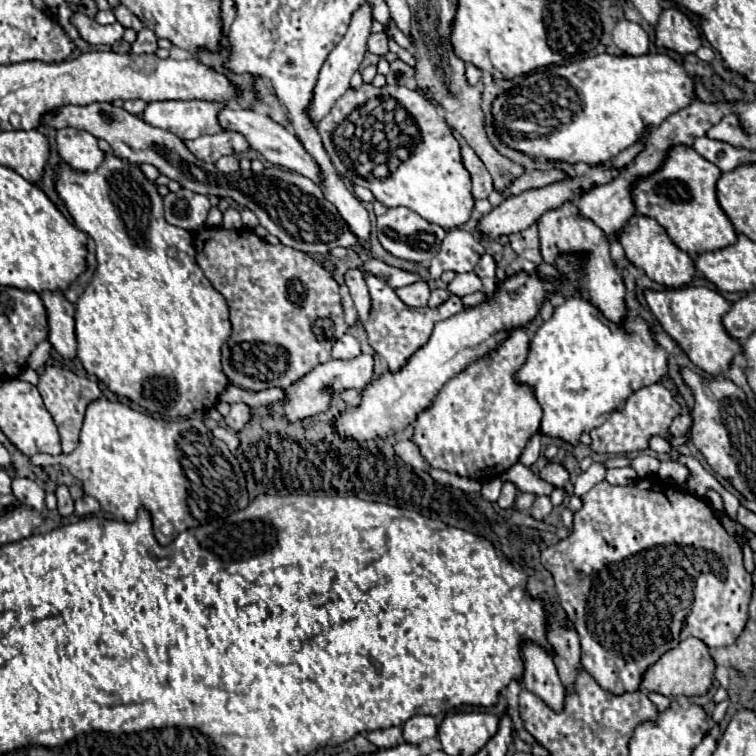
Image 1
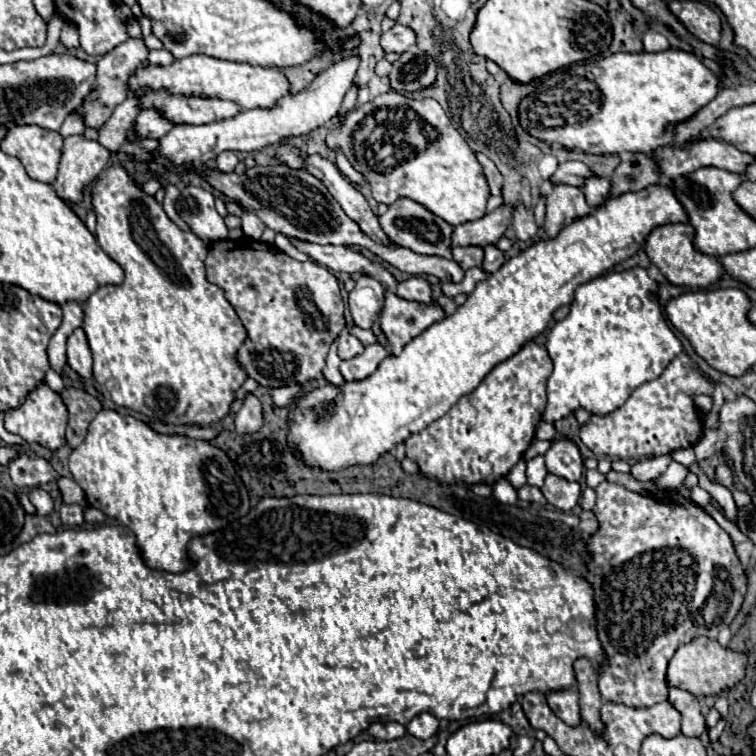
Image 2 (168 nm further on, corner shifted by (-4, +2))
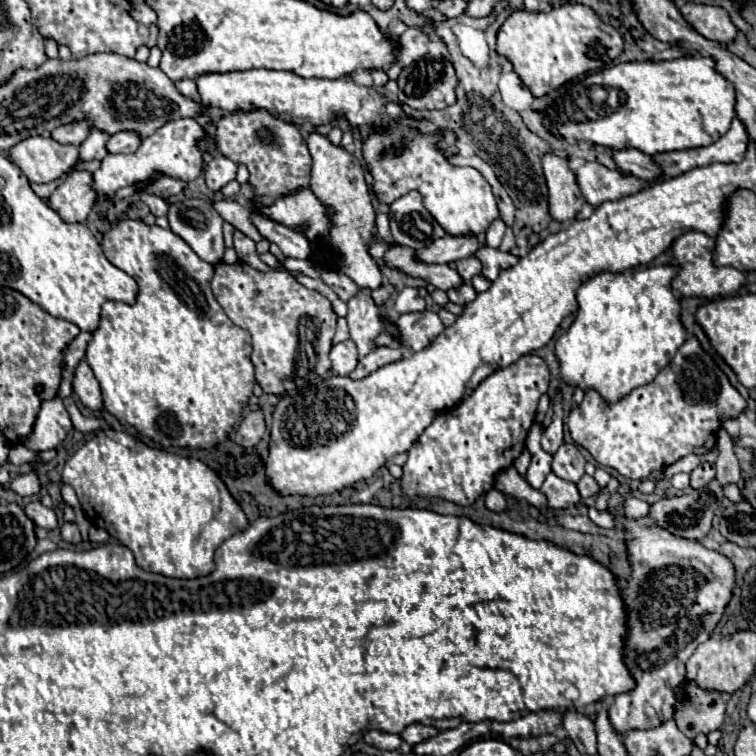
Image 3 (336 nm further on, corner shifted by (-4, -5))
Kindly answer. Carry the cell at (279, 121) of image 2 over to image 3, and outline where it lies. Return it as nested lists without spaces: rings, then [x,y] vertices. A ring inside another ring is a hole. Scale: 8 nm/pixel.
[[[181,118],[167,122],[153,136],[145,138],[137,152],[131,154],[107,154],[101,168],[93,174],[93,188],[99,194],[115,194],[119,188],[151,182],[157,174],[167,178],[179,178],[183,182],[193,182],[203,172],[205,148],[199,146],[199,140],[205,136],[205,130],[193,118]]]

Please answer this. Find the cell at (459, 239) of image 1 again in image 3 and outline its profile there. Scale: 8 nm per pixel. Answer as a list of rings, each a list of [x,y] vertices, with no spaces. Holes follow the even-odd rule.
[[[469,256],[469,258],[463,258],[457,262],[457,272],[459,276],[465,280],[465,282],[471,282],[471,278],[475,274],[481,274],[481,262],[475,258],[475,256]]]

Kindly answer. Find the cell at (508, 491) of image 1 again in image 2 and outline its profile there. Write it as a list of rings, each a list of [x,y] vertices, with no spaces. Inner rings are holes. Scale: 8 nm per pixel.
[[[521,459],[521,461],[509,471],[507,479],[509,479],[509,483],[511,483],[515,489],[519,489],[519,487],[525,485],[525,459]]]

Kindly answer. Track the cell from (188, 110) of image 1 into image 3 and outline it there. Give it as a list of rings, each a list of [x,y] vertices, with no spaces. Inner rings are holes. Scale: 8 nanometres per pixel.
[[[119,132],[115,134],[109,142],[107,142],[107,150],[117,154],[117,152],[135,152],[139,148],[139,142],[141,142],[141,136],[135,134],[135,132]]]

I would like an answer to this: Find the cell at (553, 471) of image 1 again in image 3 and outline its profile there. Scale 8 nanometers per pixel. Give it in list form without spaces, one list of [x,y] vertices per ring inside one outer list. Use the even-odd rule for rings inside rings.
[[[563,444],[555,454],[553,454],[553,474],[557,474],[563,480],[569,482],[579,482],[585,474],[585,458],[581,452],[575,448],[575,444]]]

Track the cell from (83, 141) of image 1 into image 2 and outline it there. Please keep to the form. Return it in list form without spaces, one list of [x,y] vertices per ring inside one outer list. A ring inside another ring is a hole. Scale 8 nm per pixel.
[[[83,135],[65,139],[59,175],[53,183],[55,193],[65,203],[81,203],[83,189],[91,185],[105,169],[111,153],[97,141],[89,141]]]

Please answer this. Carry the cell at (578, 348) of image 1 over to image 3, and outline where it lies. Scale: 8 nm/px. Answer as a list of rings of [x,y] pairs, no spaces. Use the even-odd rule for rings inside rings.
[[[651,266],[639,268],[627,274],[603,272],[587,280],[577,290],[579,312],[571,328],[555,342],[555,356],[561,366],[561,378],[581,390],[597,390],[605,402],[615,404],[631,390],[645,386],[671,362],[677,348],[687,340],[687,334],[679,322],[679,300],[671,290],[671,278],[677,274],[675,266]]]

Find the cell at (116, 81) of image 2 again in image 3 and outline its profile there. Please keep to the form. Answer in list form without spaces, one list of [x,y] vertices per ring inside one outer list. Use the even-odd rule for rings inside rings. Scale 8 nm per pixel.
[[[81,118],[79,122],[69,122],[67,126],[57,126],[51,136],[61,142],[61,144],[81,144],[87,134],[91,132],[91,122],[87,122],[87,118]]]

